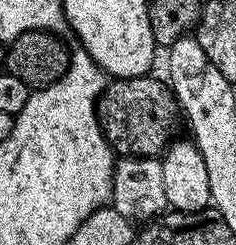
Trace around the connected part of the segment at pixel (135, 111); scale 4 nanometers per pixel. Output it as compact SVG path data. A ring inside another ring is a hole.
M152 74L131 77L130 79L113 79L106 86L105 92L97 100L97 119L101 123L101 131L109 140L110 147L121 157L157 157L169 143L169 138L177 131L179 108L168 82L153 79Z

